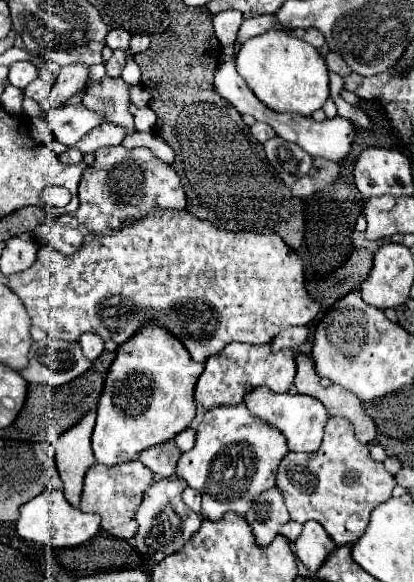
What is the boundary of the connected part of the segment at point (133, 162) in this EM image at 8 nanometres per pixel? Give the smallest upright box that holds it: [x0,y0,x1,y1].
[32,147,186,255]

